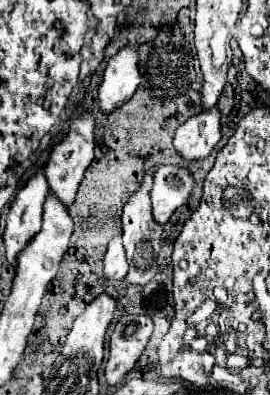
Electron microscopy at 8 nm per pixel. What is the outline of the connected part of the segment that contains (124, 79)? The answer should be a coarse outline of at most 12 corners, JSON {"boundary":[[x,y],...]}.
{"boundary":[[134,46],[108,60],[98,88],[108,114],[132,98],[140,84]]}

